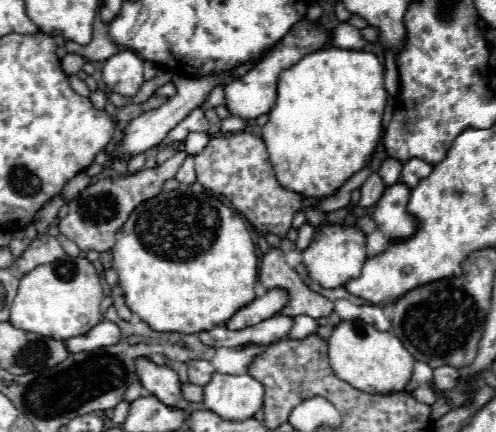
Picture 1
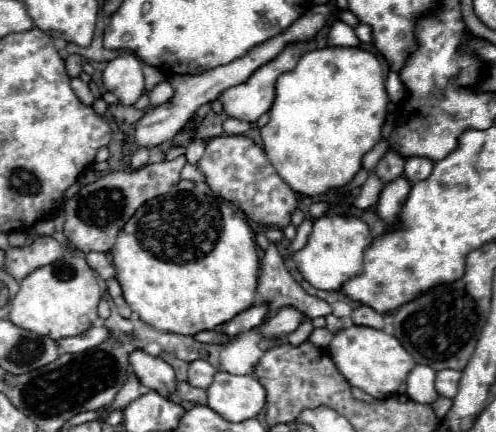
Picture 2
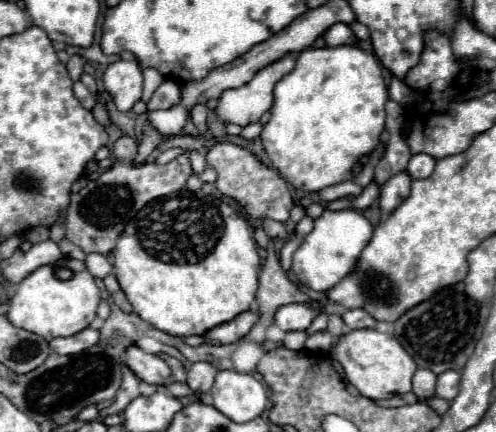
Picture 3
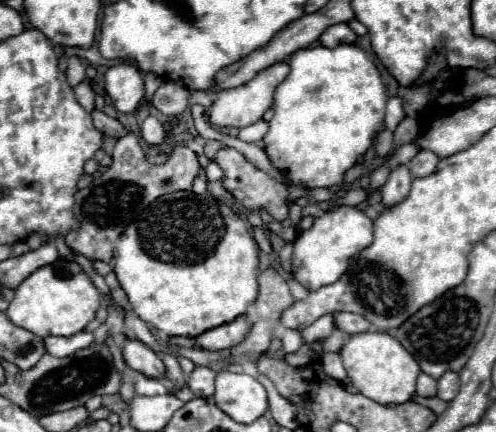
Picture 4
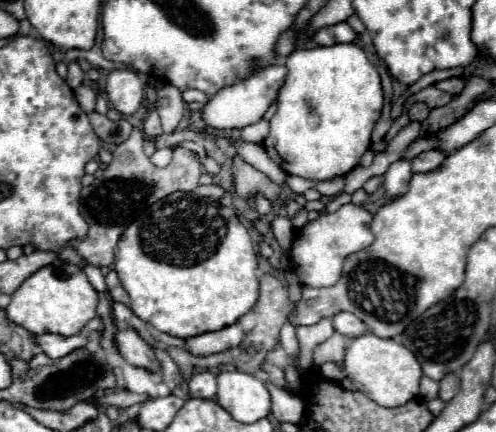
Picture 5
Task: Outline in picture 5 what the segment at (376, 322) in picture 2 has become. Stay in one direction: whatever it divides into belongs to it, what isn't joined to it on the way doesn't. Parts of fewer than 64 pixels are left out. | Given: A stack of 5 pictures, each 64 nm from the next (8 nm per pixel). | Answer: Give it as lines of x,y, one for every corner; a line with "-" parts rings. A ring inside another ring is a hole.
340,312
340,314
336,314
336,316
332,318
332,322
334,322
334,330
336,330
336,332
340,332
340,334
344,334
344,336
350,336
350,338
356,338
356,336
362,336
362,334
368,332
368,326
366,326
360,318
352,316
350,312

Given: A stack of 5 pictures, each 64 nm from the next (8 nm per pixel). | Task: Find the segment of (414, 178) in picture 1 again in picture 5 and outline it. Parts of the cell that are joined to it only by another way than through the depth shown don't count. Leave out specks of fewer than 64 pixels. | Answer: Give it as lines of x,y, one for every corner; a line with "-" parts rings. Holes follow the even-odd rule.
438,150
422,152
422,154
418,154
416,158
412,158
412,172
414,172
414,174
432,172
432,170
436,170
436,168
442,164
444,158
446,158
446,156
444,156
442,152
438,152

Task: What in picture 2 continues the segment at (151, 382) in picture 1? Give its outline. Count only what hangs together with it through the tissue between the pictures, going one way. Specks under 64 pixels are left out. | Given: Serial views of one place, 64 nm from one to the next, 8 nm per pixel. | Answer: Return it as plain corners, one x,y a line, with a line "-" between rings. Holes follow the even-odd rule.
134,352
130,356
130,366
138,380
150,388
160,392
160,396
172,396
176,392
176,376
172,366
168,366
164,360
154,358
146,352

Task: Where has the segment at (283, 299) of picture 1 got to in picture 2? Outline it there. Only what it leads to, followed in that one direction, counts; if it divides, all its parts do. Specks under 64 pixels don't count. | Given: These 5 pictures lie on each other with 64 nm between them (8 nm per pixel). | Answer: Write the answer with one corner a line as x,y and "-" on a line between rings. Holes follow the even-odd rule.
266,302
254,304
254,306
246,308
244,312
236,314
236,318
232,318
230,322
226,322
226,324
220,328
220,332
226,334
226,336
230,336
230,338
236,338
236,336
240,336
240,334
244,334
244,332
256,328
258,324
262,324
264,318
268,316
268,310
270,310
270,306
268,306

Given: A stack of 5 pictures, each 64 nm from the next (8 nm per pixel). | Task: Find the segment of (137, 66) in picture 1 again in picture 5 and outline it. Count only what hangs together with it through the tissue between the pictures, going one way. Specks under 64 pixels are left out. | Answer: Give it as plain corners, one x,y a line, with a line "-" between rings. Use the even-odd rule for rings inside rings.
112,70
106,76
106,92
112,108
116,108
120,114
130,116
134,114
142,100
144,100
146,84
134,70

